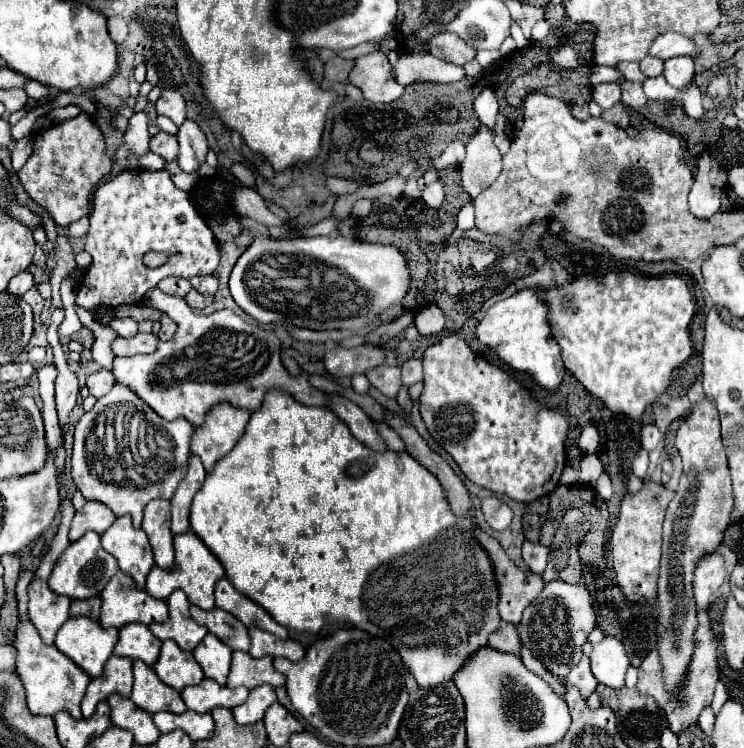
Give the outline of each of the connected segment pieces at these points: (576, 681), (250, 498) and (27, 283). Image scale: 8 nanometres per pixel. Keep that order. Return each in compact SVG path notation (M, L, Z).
M584 657L566 677L568 687L576 687L584 699L588 699L596 691L596 677L590 669L590 659Z
M268 393L262 407L250 415L246 431L236 443L236 447L216 463L216 469L206 475L202 489L194 495L190 507L190 525L192 531L198 533L198 537L220 559L230 583L240 593L246 593L246 597L250 597L254 603L262 605L274 617L274 621L294 631L312 633L320 631L324 625L338 623L384 637L400 653L404 665L408 667L420 689L430 689L442 685L444 681L454 681L456 671L462 669L474 653L488 645L490 633L496 631L502 621L498 613L500 595L494 565L474 533L478 529L474 527L478 525L476 517L472 513L464 513L462 517L456 515L450 509L448 495L444 493L440 481L436 481L436 477L412 455L396 451L376 453L362 441L356 441L348 425L340 417L336 417L334 411L324 407L300 405L298 401L294 401L294 397L290 397L290 393Z
M22 271L18 275L14 275L8 283L8 291L14 293L14 295L24 295L30 287L34 285L34 277L30 271Z

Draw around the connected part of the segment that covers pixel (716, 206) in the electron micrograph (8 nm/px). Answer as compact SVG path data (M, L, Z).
M709 151L703 152L698 160L698 173L694 179L694 185L690 189L688 195L688 205L690 211L700 217L700 219L708 219L714 213L720 211L720 201L722 201L722 189L714 187L708 181L708 171L710 170Z

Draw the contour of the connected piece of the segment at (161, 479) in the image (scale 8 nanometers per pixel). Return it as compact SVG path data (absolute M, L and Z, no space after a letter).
M116 383L110 393L100 397L96 405L86 411L74 429L72 447L72 477L76 487L86 499L100 501L108 505L118 517L130 513L132 523L138 529L142 525L144 507L152 499L172 499L178 483L184 479L190 461L190 439L194 435L194 425L184 417L174 421L162 419L154 409L150 409L130 387Z

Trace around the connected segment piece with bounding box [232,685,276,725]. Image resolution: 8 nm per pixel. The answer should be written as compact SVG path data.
M262 685L258 689L252 689L246 703L234 709L234 719L238 725L250 725L264 717L266 709L276 703L276 691L270 685Z

